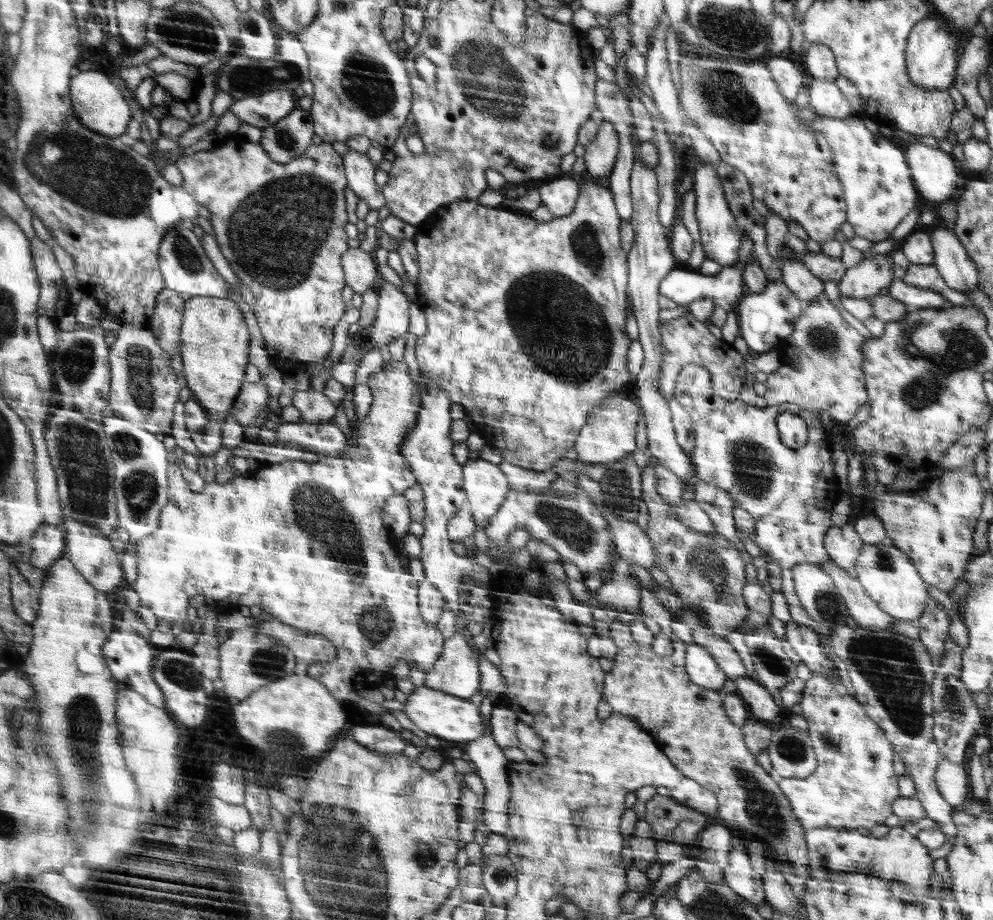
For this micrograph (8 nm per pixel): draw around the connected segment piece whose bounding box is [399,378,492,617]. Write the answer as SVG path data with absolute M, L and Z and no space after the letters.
M424 379L419 393L421 407L417 414L417 421L403 438L400 446L400 454L407 459L411 470L415 473L416 485L422 487L425 517L421 526L424 529L420 537L422 552L419 560L424 566L426 581L436 586L446 603L446 608L451 610L455 617L460 617L458 608L458 588L463 574L467 574L479 583L485 583L491 578L491 574L484 567L477 565L472 559L456 555L451 547L451 539L447 535L447 526L451 518L459 512L460 506L466 502L465 484L462 484L462 466L455 458L455 439L451 437L453 422L452 406L457 402L452 399L438 383Z

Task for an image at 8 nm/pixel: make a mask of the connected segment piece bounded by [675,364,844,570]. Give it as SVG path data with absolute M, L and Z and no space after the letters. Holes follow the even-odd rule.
M698 364L687 365L682 370L682 373L678 377L678 380L675 384L675 397L676 400L683 406L684 410L686 410L689 414L695 429L695 448L694 452L689 454L689 458L693 463L693 470L696 474L696 478L700 481L712 483L713 485L723 488L730 495L734 506L741 506L744 510L747 510L753 516L756 527L755 541L757 542L760 549L766 553L765 559L776 563L781 570L792 569L794 566L800 565L801 563L819 565L826 564L826 562L832 562L832 564L836 565L836 563L830 559L828 553L826 553L826 549L824 549L824 532L826 532L826 530L832 526L832 522L830 522L830 514L832 514L832 508L834 508L834 504L840 500L840 496L844 496L844 490L840 488L838 479L836 479L836 476L834 476L834 470L832 470L832 460L830 460L830 446L833 446L833 442L830 440L830 436L826 434L826 429L824 429L824 426L820 424L820 412L818 412L818 410L804 410L804 408L801 406L792 404L776 406L768 405L767 407L759 408L747 404L741 399L728 400L725 398L720 398L719 395L714 393L713 381L709 370L706 370L703 366ZM783 412L794 413L796 416L803 418L803 421L806 423L808 429L808 440L802 448L794 449L786 446L785 444L782 444L776 426L776 421L777 416Z

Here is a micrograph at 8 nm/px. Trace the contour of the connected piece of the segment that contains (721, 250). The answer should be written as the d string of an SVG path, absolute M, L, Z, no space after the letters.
M713 164L699 166L695 172L693 188L696 195L696 218L700 228L700 240L705 252L705 258L714 259L724 266L735 266L739 260L742 238L745 230L738 227L734 216L728 208L728 203L722 188L722 181Z

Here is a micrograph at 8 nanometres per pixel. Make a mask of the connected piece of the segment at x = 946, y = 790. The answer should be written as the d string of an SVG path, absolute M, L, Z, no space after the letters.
M941 759L935 770L935 782L942 798L955 807L973 798L967 767L964 764Z

